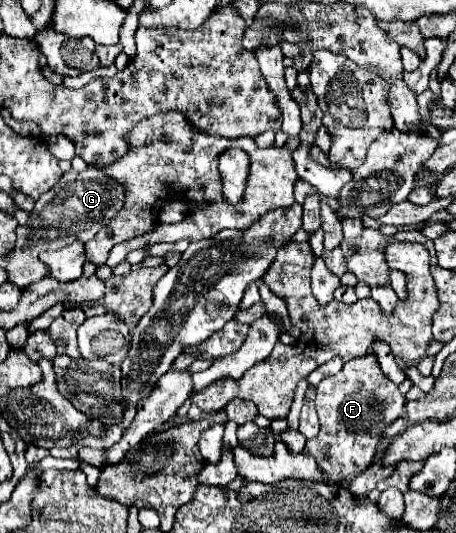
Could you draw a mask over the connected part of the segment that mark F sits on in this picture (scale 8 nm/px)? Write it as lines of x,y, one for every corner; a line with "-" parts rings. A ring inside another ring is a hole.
364,355
344,363
344,369
324,379
316,389
320,433
306,441
304,453
314,457
322,473
352,481
366,471
380,449
386,427
404,415
404,395
380,369
376,355

